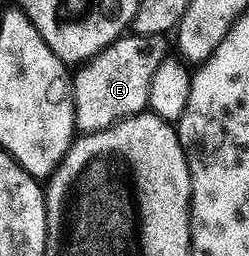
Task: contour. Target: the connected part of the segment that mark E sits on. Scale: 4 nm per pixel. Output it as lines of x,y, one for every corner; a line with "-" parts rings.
124,33
82,64
73,75
76,128
83,133
104,131
120,119
140,114
147,107
149,81
153,81
157,65
168,58
166,42
161,35

